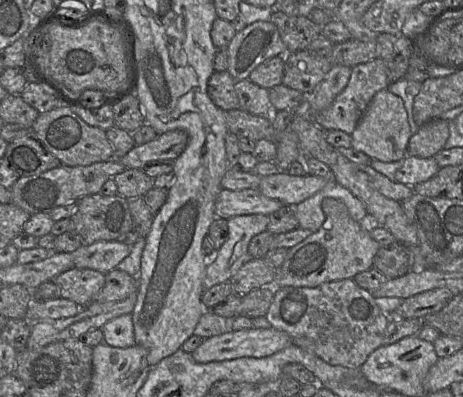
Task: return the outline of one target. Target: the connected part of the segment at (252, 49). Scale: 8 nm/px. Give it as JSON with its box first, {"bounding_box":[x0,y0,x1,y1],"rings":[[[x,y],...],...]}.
{"bounding_box":[227,21,286,82],"rings":[[[257,21],[237,32],[227,51],[227,72],[237,82],[248,79],[250,73],[264,61],[285,56],[286,46],[271,21]]]}

